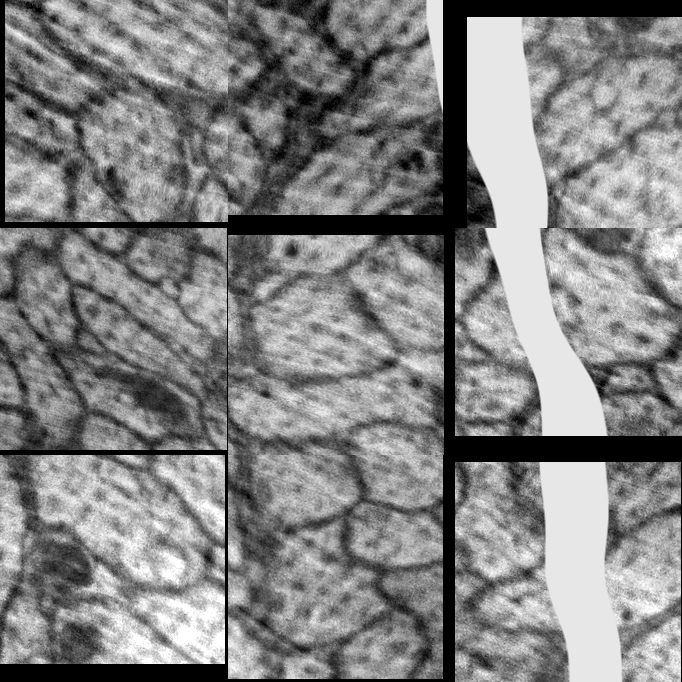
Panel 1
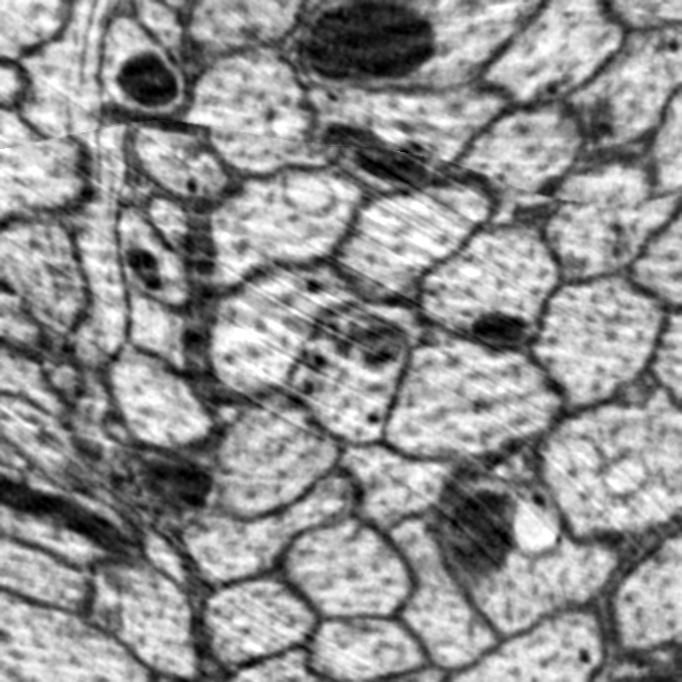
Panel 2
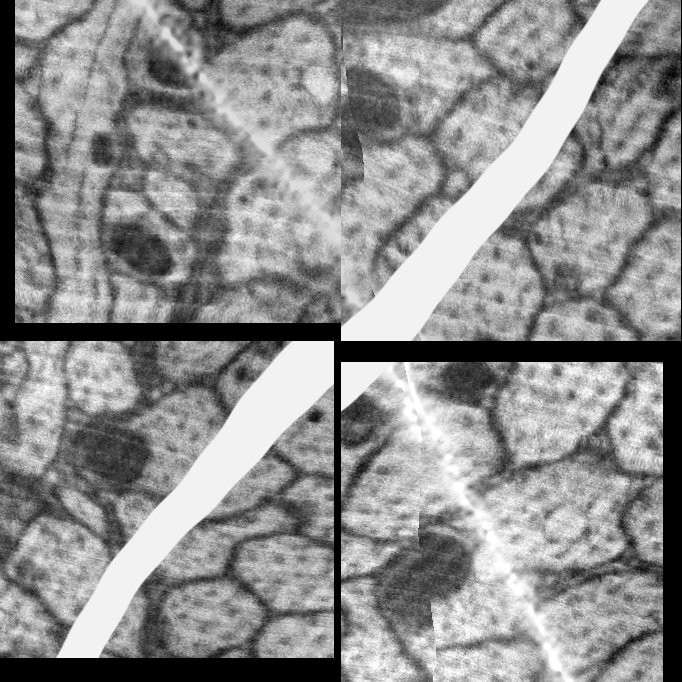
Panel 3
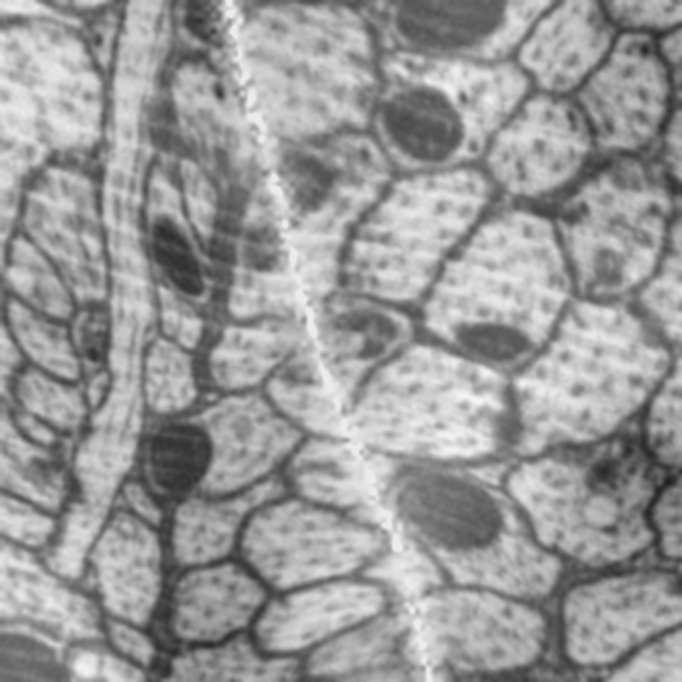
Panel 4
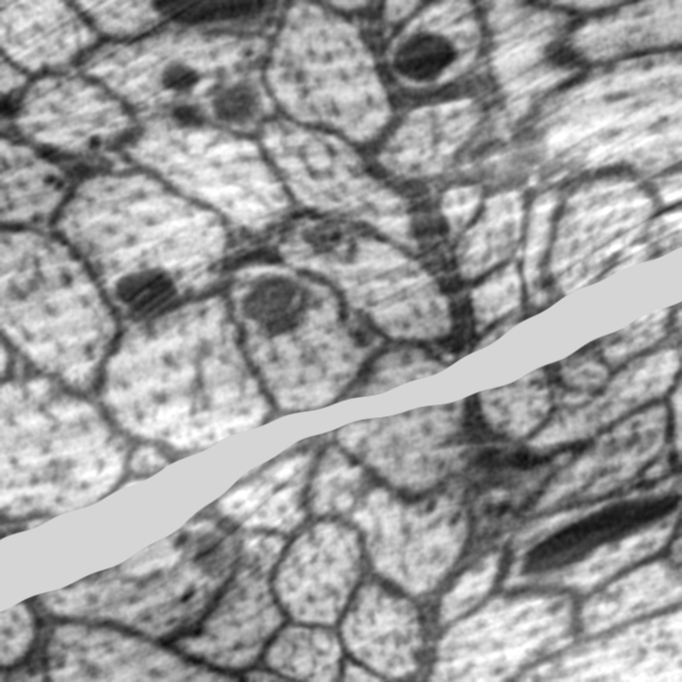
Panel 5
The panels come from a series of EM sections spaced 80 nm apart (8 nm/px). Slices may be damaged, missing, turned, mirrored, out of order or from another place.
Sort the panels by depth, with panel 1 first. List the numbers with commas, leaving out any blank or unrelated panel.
1, 5, 2, 3, 4

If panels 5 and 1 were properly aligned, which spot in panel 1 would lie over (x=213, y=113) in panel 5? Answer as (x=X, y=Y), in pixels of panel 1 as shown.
(x=594, y=59)

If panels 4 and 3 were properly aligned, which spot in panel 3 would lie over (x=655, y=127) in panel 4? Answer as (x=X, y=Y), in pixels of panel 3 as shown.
(x=631, y=156)

